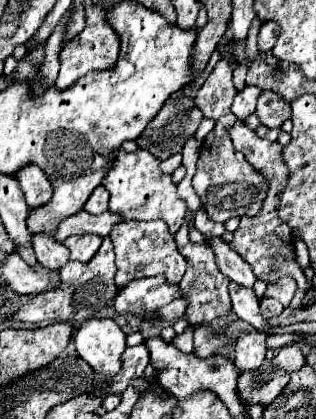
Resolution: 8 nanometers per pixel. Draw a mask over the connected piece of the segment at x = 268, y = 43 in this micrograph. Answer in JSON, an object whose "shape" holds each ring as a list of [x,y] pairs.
{"shape":[[[271,20],[263,22],[261,30],[259,30],[259,38],[257,38],[259,52],[269,52],[275,46],[277,36],[279,36],[279,26],[275,22],[271,22]]]}

